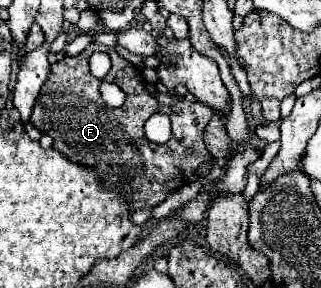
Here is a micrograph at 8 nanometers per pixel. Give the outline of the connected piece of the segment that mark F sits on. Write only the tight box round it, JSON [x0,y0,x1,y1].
[31,43,215,211]

